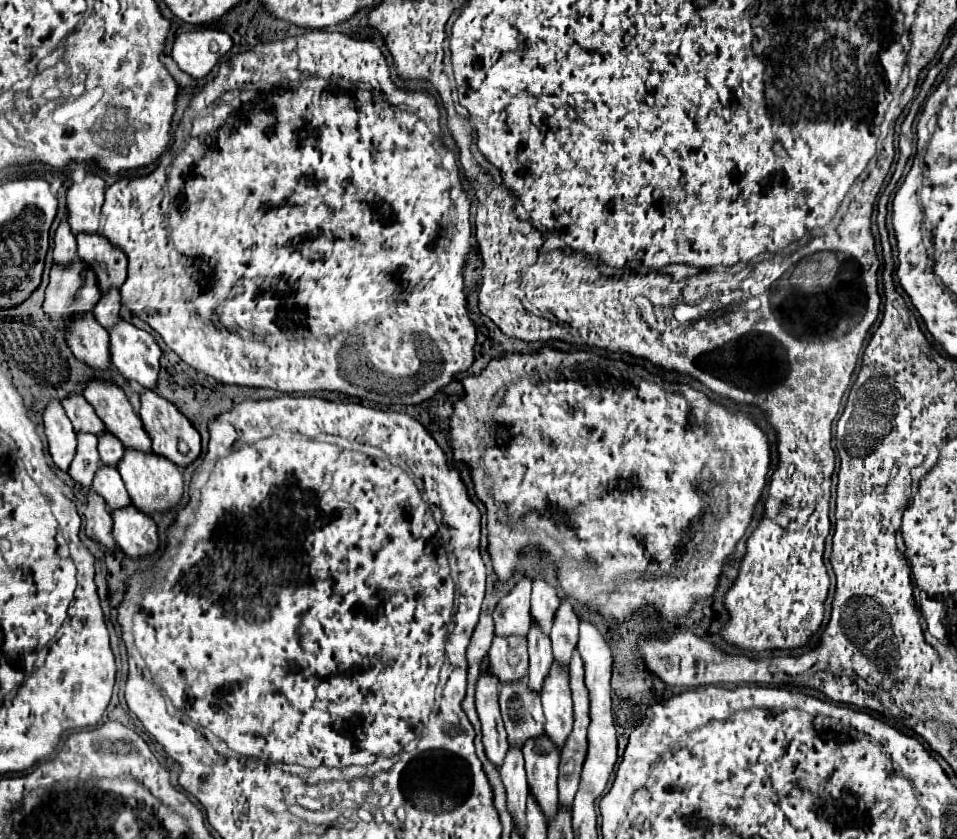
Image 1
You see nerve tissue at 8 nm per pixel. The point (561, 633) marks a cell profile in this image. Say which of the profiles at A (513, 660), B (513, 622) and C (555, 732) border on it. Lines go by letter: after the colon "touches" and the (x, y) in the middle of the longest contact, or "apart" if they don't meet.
A: apart
B: apart
C: touches (560, 663)

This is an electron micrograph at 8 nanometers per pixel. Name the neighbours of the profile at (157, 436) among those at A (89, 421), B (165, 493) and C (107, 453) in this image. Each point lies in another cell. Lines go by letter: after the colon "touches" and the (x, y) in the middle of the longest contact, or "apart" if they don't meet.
A: apart
B: touches (167, 457)
C: apart

